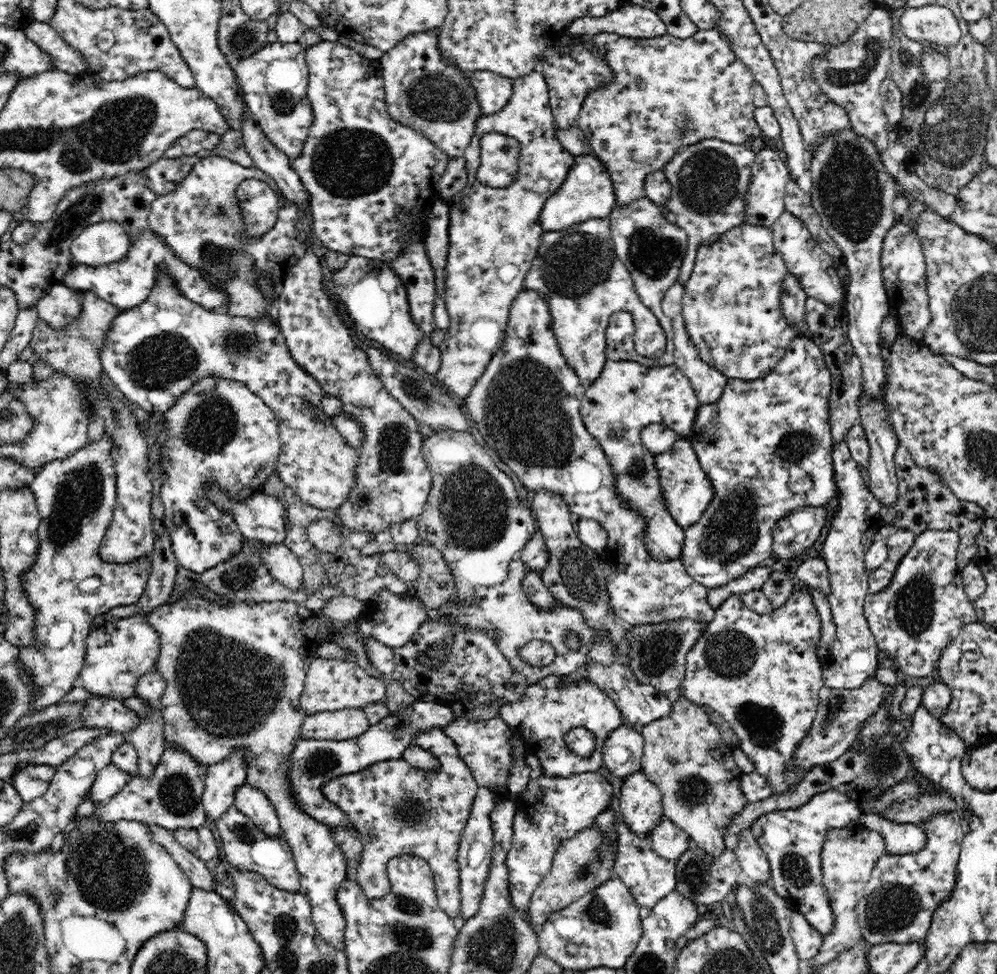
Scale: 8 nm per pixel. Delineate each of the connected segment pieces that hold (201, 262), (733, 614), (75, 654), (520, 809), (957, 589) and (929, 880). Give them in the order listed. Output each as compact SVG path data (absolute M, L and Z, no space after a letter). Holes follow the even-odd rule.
M211 153L193 164L188 176L172 192L157 196L152 201L147 221L148 228L163 236L182 262L199 270L205 278L210 275L210 279L218 281L231 294L231 303L222 311L235 316L274 316L276 301L264 301L264 295L253 286L255 274L260 269L266 269L278 276L282 283L289 267L310 250L308 234L298 221L298 210L284 198L271 176L259 168L244 168L227 157ZM248 179L267 182L280 197L280 212L274 226L268 234L254 242L244 238L245 226L236 197L239 184Z
M799 582L786 604L769 615L750 610L738 595L728 597L715 609L714 618L711 618L705 631L685 656L685 676L676 693L688 699L688 702L696 703L696 706L710 706L728 721L740 740L739 746L745 752L746 759L753 762L755 771L766 778L770 788L773 788L772 794L778 796L795 793L809 771L808 767L792 763L792 758L811 730L819 704L818 690L825 686L822 680L823 665L818 655L820 637L822 617L815 607L812 590Z
M104 433L99 442L88 442L84 448L77 449L64 460L52 460L39 468L29 488L35 495L35 501L40 511L41 522L38 530L38 545L36 560L28 570L21 574L22 588L29 606L33 608L33 641L31 645L17 648L16 666L25 674L33 699L29 704L29 714L42 711L50 705L60 703L77 693L75 680L84 665L87 651L87 636L91 634L92 621L98 614L104 612L110 604L132 604L144 594L144 586L151 572L150 558L142 564L142 580L130 580L124 566L106 564L99 555L99 546L113 518L118 492L116 492L115 438Z
M526 754L530 770L529 784L513 800L516 816L513 822L514 842L508 850L507 869L510 873L510 893L516 909L527 910L535 888L552 870L557 849L577 832L592 827L599 816L612 808L613 787L598 772L586 772L570 777L544 774L539 757Z
M924 531L899 560L889 586L882 592L866 595L863 611L878 648L893 660L903 674L923 677L934 672L942 652L954 640L960 629L977 621L973 602L965 594L961 569L957 563L959 535L956 531Z
M957 812L934 813L928 821L922 822L924 829L925 848L916 853L880 856L872 869L869 881L865 884L864 895L857 904L858 924L863 939L870 945L884 943L908 944L923 940L935 920L935 912L941 904L950 899L955 888L956 869L959 866L959 855L962 850L964 831L961 827L961 817Z

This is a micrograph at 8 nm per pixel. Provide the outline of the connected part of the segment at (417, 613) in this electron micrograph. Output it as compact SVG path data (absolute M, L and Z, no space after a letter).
M382 590L374 598L364 602L361 616L357 618L357 628L359 632L376 639L376 642L384 643L390 648L400 648L410 641L422 623L429 619L427 608L423 602L411 591L408 598L397 598L394 594Z

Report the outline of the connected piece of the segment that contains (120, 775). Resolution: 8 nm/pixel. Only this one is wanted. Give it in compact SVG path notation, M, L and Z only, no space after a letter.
M110 763L100 770L87 798L96 804L106 803L126 788L130 780L130 774Z

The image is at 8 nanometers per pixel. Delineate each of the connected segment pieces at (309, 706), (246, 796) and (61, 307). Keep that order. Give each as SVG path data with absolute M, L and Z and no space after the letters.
M316 657L311 660L302 694L297 700L297 710L307 715L343 708L364 708L370 702L386 702L386 683L374 677L356 661L344 657Z
M244 784L236 792L233 806L248 816L266 835L284 837L276 808L270 803L266 794L258 788Z
M54 284L36 306L40 320L60 330L80 312L80 297L76 295L75 289L64 284Z

